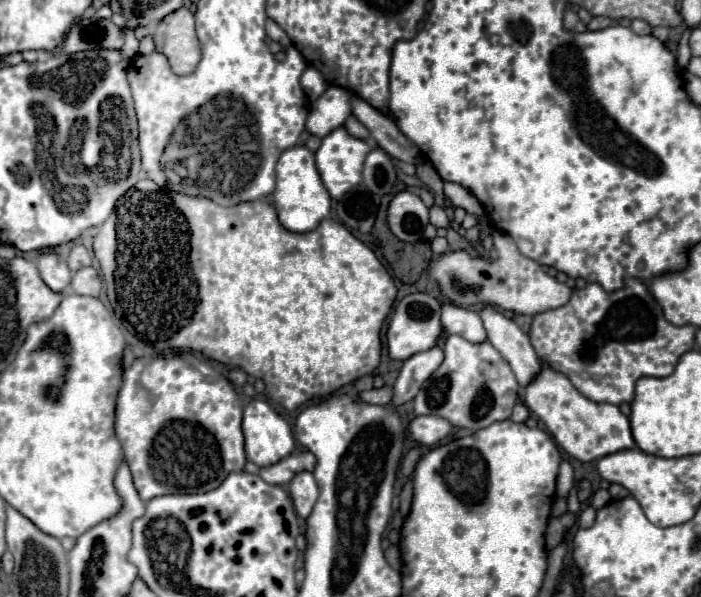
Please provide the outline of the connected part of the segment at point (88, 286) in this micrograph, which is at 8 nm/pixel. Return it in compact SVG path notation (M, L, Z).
M82 268L74 274L70 290L74 294L82 294L82 296L100 296L102 292L102 282L98 278L98 272L94 268Z

